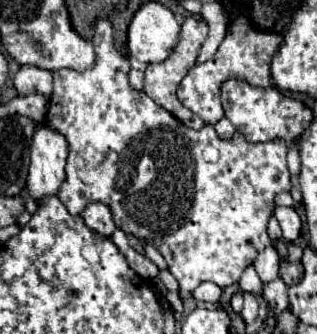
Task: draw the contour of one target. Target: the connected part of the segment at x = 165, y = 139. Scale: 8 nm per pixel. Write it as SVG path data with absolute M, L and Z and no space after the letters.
M109 20L97 22L93 46L97 62L91 70L57 70L53 74L55 88L49 100L47 126L63 134L69 144L67 178L59 190L59 200L73 216L79 216L91 202L109 206L117 228L125 234L133 234L141 244L151 244L163 254L169 272L181 286L181 298L189 298L191 292L207 280L221 288L239 282L239 276L257 254L275 244L267 234L267 222L273 216L275 196L291 190L285 140L277 138L253 144L239 132L223 140L215 134L213 126L203 126L201 130L185 128L181 122L175 126L173 114L157 106L145 92L131 88L127 80L131 66L113 46Z

